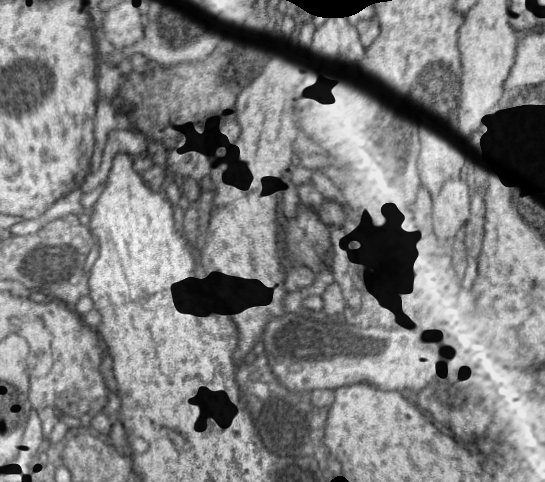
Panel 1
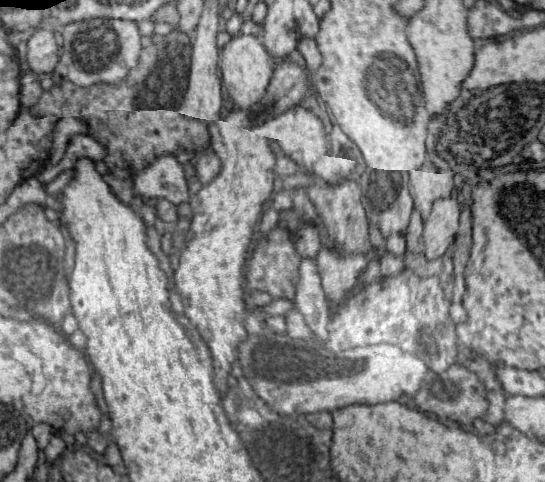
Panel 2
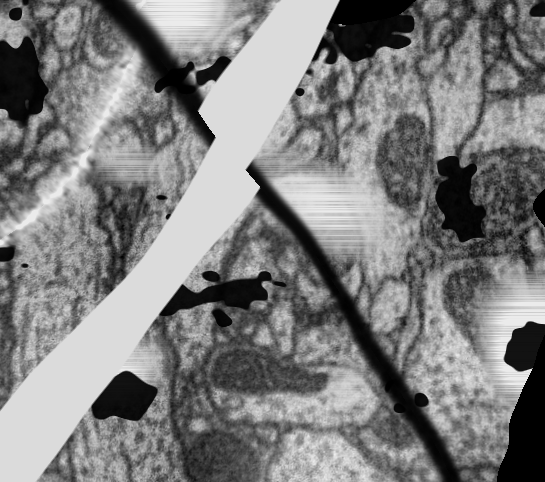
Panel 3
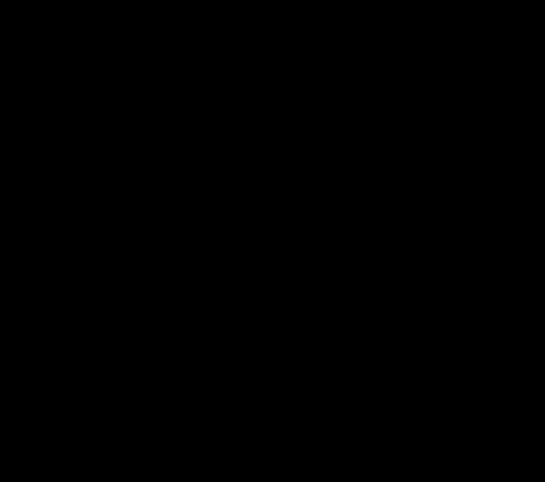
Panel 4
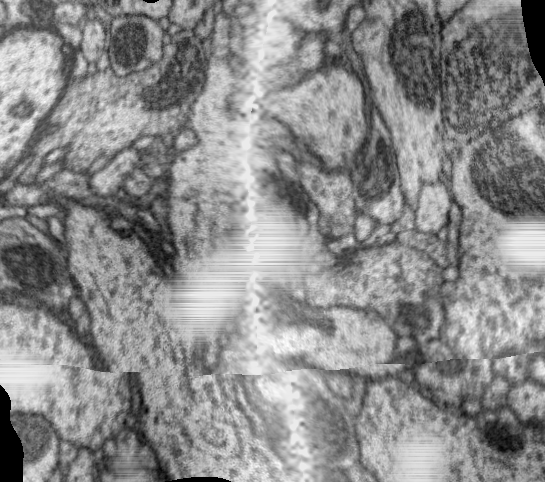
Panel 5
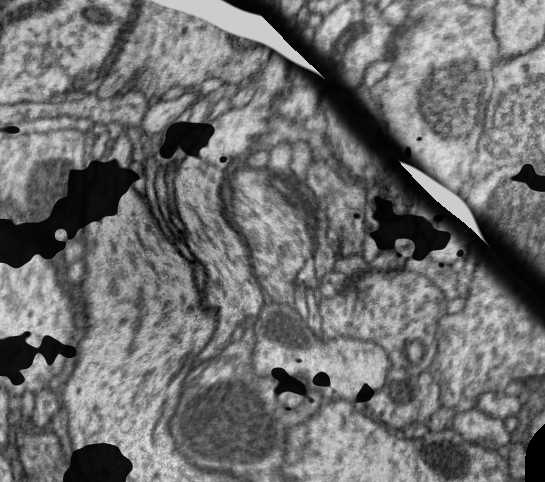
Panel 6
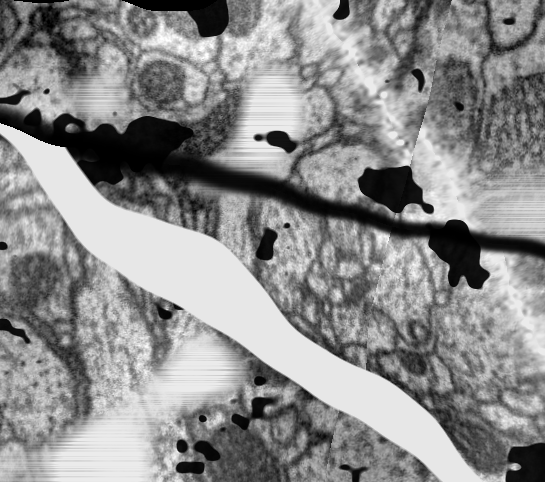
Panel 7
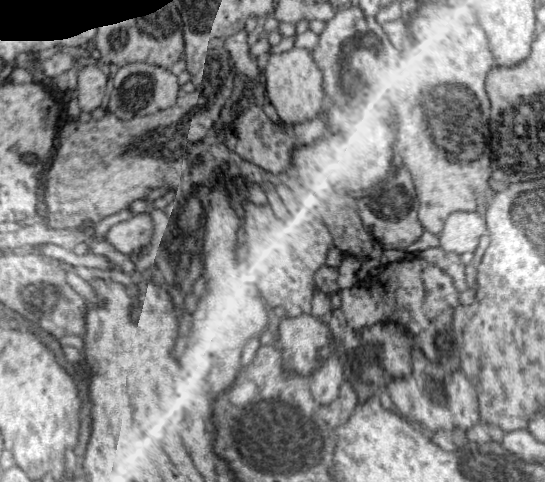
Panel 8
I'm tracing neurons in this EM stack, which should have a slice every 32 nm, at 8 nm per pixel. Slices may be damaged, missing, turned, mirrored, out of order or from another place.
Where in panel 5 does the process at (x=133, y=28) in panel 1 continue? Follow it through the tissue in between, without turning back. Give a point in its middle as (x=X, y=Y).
(x=93, y=44)

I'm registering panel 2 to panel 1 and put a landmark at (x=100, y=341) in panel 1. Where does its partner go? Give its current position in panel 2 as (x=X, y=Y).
(x=88, y=362)

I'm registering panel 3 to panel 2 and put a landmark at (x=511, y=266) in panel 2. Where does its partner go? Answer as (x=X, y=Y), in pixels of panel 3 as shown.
(x=461, y=364)

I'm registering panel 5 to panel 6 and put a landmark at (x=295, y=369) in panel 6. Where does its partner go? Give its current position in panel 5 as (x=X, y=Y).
(x=293, y=345)

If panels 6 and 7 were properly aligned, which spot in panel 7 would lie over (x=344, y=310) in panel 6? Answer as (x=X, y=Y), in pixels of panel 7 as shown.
(x=353, y=317)

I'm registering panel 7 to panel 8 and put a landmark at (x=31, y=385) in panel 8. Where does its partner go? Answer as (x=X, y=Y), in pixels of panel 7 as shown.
(x=28, y=368)

